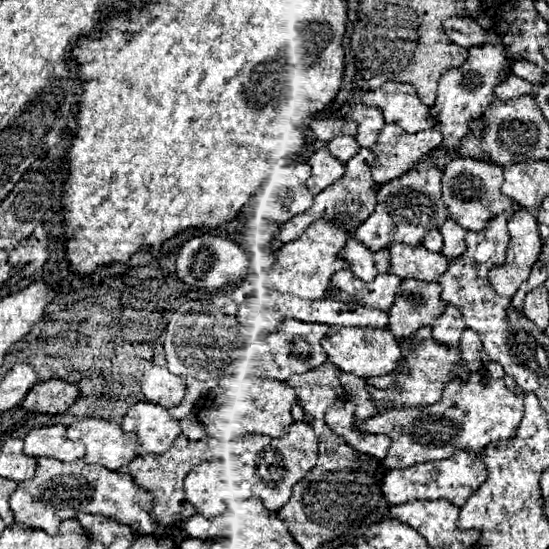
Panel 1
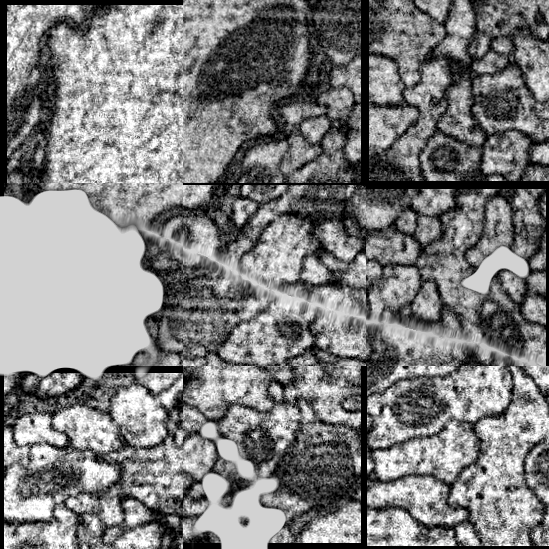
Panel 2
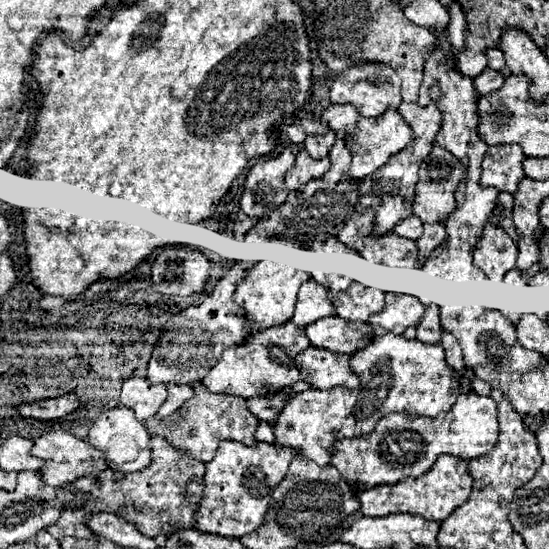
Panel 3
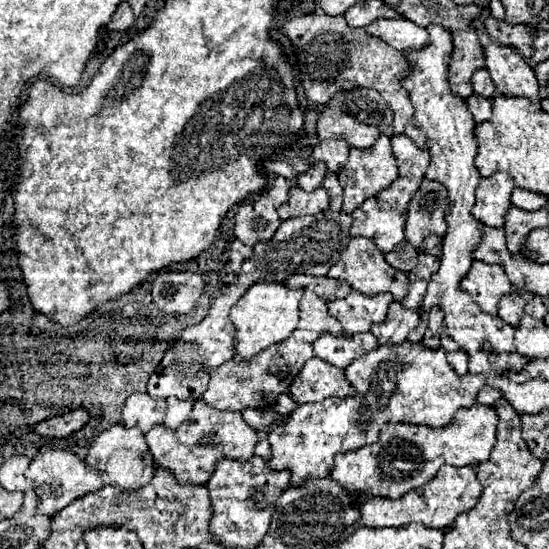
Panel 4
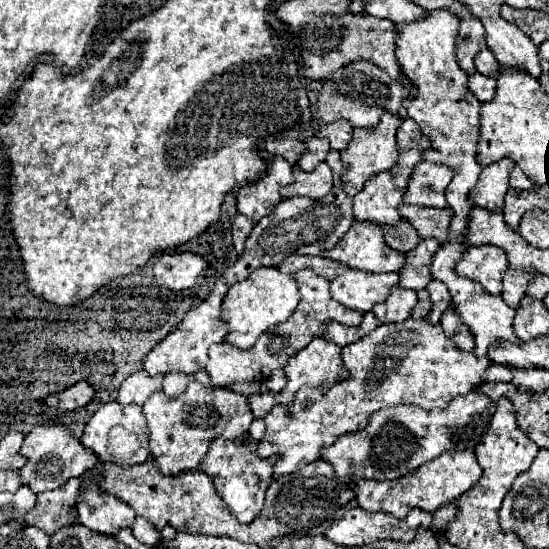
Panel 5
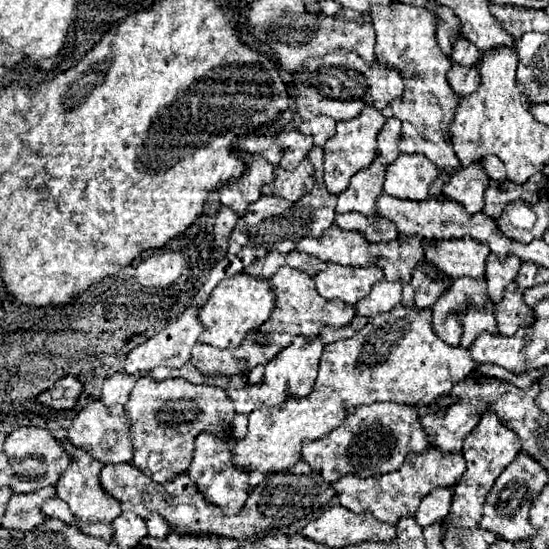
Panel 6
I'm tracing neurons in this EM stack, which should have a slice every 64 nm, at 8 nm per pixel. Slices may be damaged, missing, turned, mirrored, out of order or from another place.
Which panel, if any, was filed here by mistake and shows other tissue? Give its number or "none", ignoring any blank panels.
none

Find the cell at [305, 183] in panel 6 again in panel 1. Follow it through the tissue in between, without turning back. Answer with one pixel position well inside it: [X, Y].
[326, 170]

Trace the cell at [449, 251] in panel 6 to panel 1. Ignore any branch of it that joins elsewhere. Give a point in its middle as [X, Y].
[526, 241]

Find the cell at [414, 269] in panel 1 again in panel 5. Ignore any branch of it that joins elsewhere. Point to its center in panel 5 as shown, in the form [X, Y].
[363, 248]

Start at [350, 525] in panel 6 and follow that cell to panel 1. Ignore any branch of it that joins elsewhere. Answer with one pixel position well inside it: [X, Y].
[436, 522]

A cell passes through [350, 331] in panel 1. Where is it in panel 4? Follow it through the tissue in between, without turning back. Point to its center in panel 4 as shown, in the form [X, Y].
[319, 380]

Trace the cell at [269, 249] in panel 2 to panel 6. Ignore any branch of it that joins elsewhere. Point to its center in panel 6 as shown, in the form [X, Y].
[241, 304]

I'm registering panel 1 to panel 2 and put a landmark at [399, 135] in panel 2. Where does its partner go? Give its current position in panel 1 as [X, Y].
[418, 159]

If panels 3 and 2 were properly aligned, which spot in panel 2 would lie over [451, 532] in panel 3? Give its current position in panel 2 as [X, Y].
[462, 494]

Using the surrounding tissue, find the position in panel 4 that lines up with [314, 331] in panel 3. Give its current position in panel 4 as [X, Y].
[315, 343]

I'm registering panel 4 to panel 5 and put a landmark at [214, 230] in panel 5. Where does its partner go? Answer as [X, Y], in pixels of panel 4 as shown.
[211, 254]

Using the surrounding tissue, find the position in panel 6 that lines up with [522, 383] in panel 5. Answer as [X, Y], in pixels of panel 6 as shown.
[507, 377]

